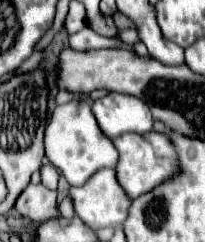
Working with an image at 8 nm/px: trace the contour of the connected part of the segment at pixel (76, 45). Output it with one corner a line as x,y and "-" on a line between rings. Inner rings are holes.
86,26
86,28
82,29
80,32
70,35
69,44
71,48
77,51
89,51
103,48
123,48
134,51
131,46
122,42
119,38
101,36
89,26

